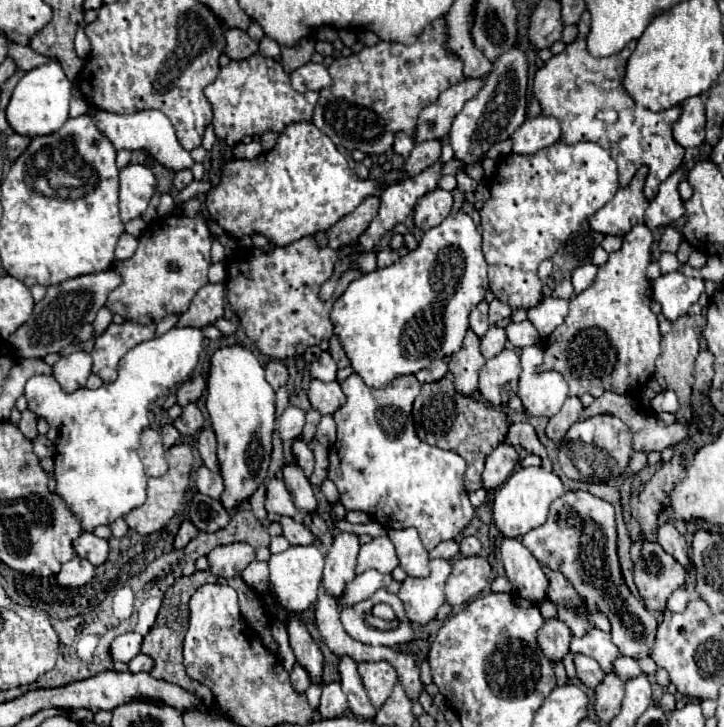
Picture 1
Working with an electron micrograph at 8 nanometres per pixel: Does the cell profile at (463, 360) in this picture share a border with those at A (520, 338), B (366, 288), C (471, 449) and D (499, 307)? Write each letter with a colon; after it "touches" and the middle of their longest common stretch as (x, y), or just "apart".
A: apart
B: touches (462, 342)
C: touches (456, 388)
D: apart

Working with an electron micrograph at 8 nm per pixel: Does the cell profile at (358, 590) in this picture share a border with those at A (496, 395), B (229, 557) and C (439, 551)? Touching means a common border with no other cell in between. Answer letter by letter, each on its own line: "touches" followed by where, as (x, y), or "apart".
A: apart
B: apart
C: apart

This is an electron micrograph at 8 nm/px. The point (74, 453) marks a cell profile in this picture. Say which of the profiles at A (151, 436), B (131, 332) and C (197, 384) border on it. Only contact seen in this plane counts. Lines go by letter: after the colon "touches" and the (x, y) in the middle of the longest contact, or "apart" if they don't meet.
A: touches (138, 448)
B: touches (124, 354)
C: touches (185, 381)

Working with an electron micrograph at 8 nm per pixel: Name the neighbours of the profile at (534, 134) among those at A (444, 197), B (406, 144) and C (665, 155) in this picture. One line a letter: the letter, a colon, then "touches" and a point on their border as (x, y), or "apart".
A: apart
B: apart
C: touches (557, 120)

